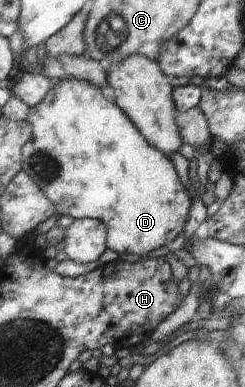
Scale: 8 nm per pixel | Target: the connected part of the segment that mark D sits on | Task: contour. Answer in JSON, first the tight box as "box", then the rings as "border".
{"box":[23,78,193,256],"border":[[[59,78],[57,84],[51,88],[44,100],[37,106],[30,108],[27,114],[27,121],[33,125],[33,136],[31,141],[23,149],[23,172],[30,175],[43,189],[44,194],[50,198],[50,202],[56,206],[56,214],[68,216],[74,220],[92,218],[104,222],[107,227],[107,248],[115,251],[117,254],[134,254],[135,256],[146,256],[153,250],[170,244],[178,238],[178,234],[184,232],[186,220],[190,216],[193,196],[184,187],[176,166],[172,164],[168,155],[164,155],[158,147],[152,146],[150,142],[140,133],[138,127],[131,122],[131,119],[115,104],[110,93],[103,91],[94,83],[85,82],[83,79]]]}

